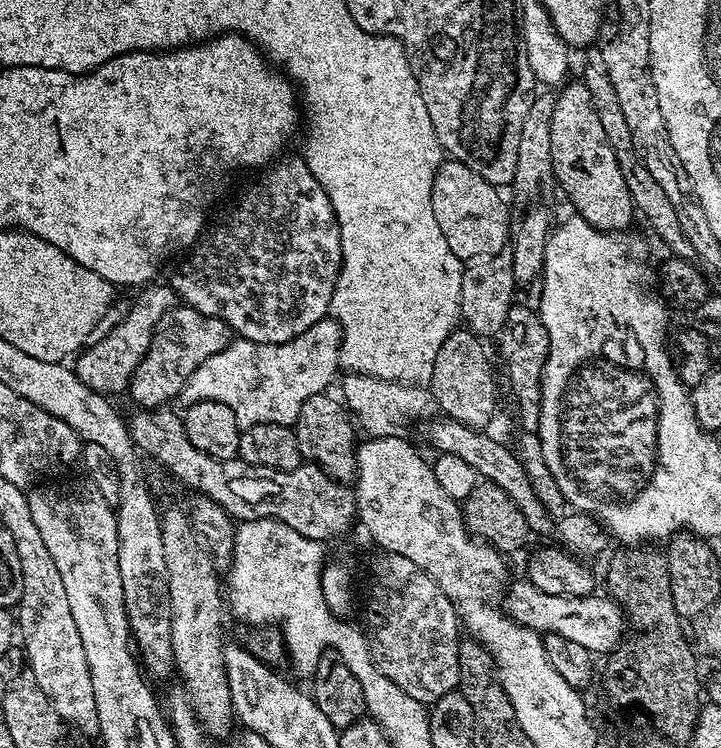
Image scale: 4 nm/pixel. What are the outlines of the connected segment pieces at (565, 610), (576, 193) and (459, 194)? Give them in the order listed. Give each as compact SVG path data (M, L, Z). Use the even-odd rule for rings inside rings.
M527 578L514 580L507 585L504 594L504 599L506 598L504 608L507 615L522 627L532 628L533 631L541 634L561 635L569 643L585 647L591 654L597 654L597 652L607 654L621 643L626 631L624 614L620 610L620 605L607 595L551 596L538 590L538 587L532 585Z
M583 82L576 84L565 83L559 89L560 93L555 93L552 102L552 117L548 120L550 138L546 141L548 148L547 155L550 157L550 172L560 183L562 191L568 195L568 200L573 204L575 215L582 217L592 228L597 228L599 232L623 232L631 229L632 216L634 217L634 207L631 192L627 189L626 182L623 181L622 171L619 169L618 160L607 142L605 131L598 120L594 106L591 105L590 91Z
M451 158L445 159L436 171L432 187L434 218L438 218L446 246L454 250L460 261L475 262L505 251L510 240L510 220L508 224L508 208L496 192L499 192L497 185L486 182L470 166Z

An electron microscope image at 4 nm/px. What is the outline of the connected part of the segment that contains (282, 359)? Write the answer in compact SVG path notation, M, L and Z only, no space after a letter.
M331 318L318 321L314 326L310 326L310 330L286 343L268 344L243 338L233 339L226 350L208 358L191 375L180 395L180 400L186 406L199 401L220 401L234 409L235 418L238 419L241 429L262 424L293 427L303 403L311 397L321 395L327 389L325 387L331 382L336 370L339 371L341 342L340 326Z

